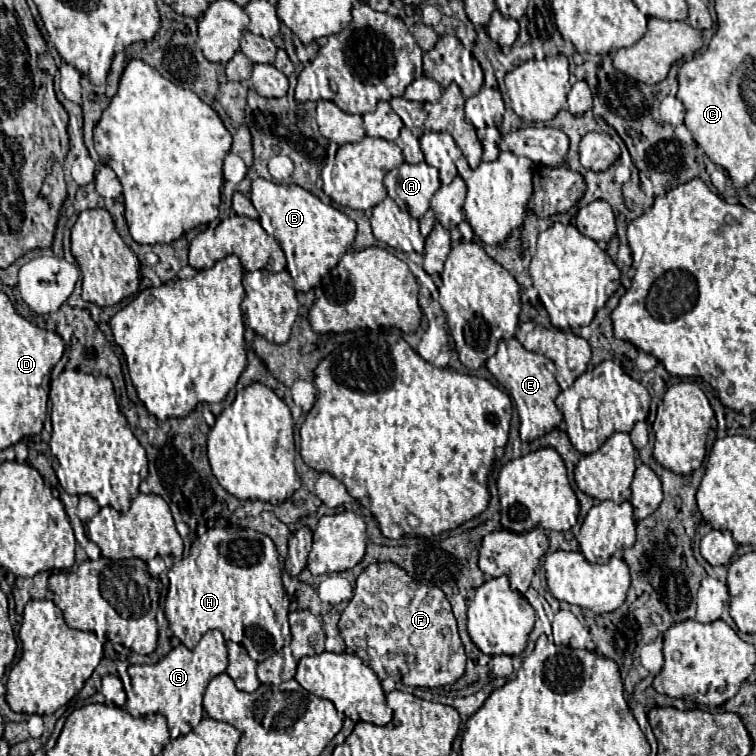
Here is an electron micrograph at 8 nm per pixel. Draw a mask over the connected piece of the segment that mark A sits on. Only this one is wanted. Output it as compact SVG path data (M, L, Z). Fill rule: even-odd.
M424 161L416 165L402 163L386 173L384 185L400 209L406 209L412 217L420 219L428 211L430 199L440 187L440 179L438 169Z

